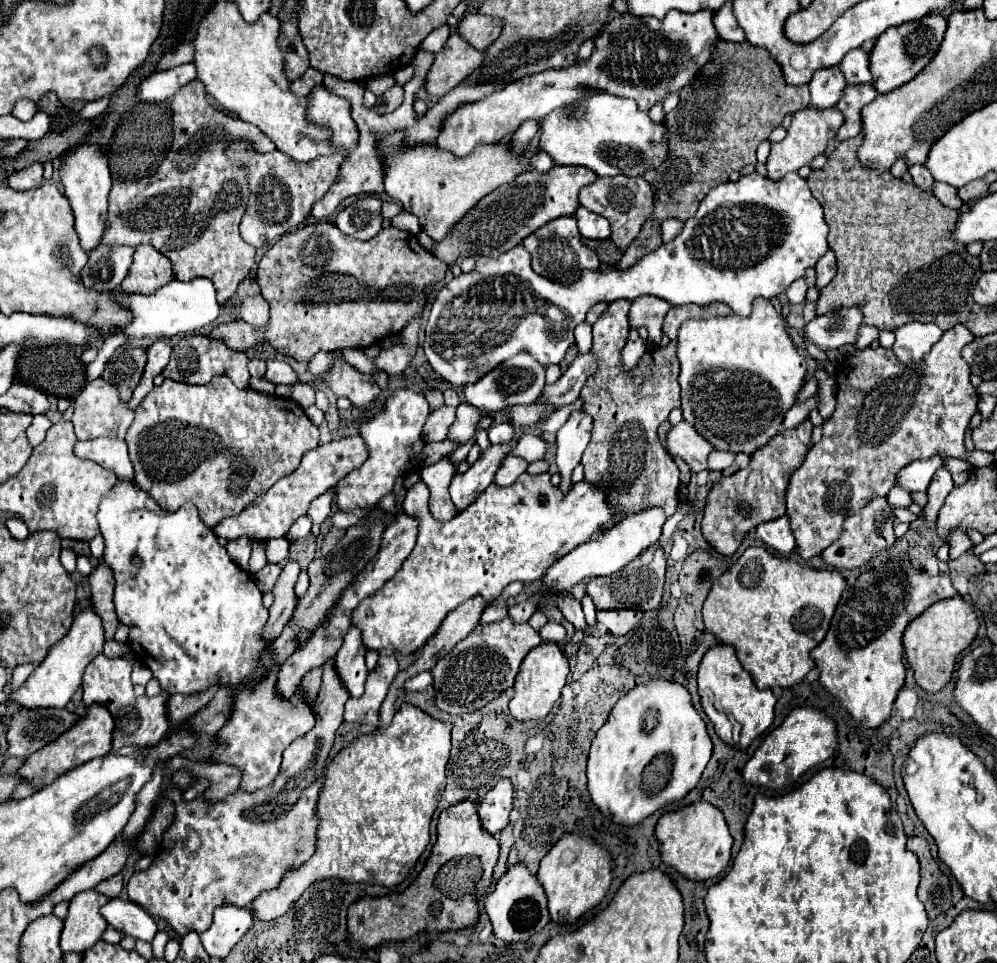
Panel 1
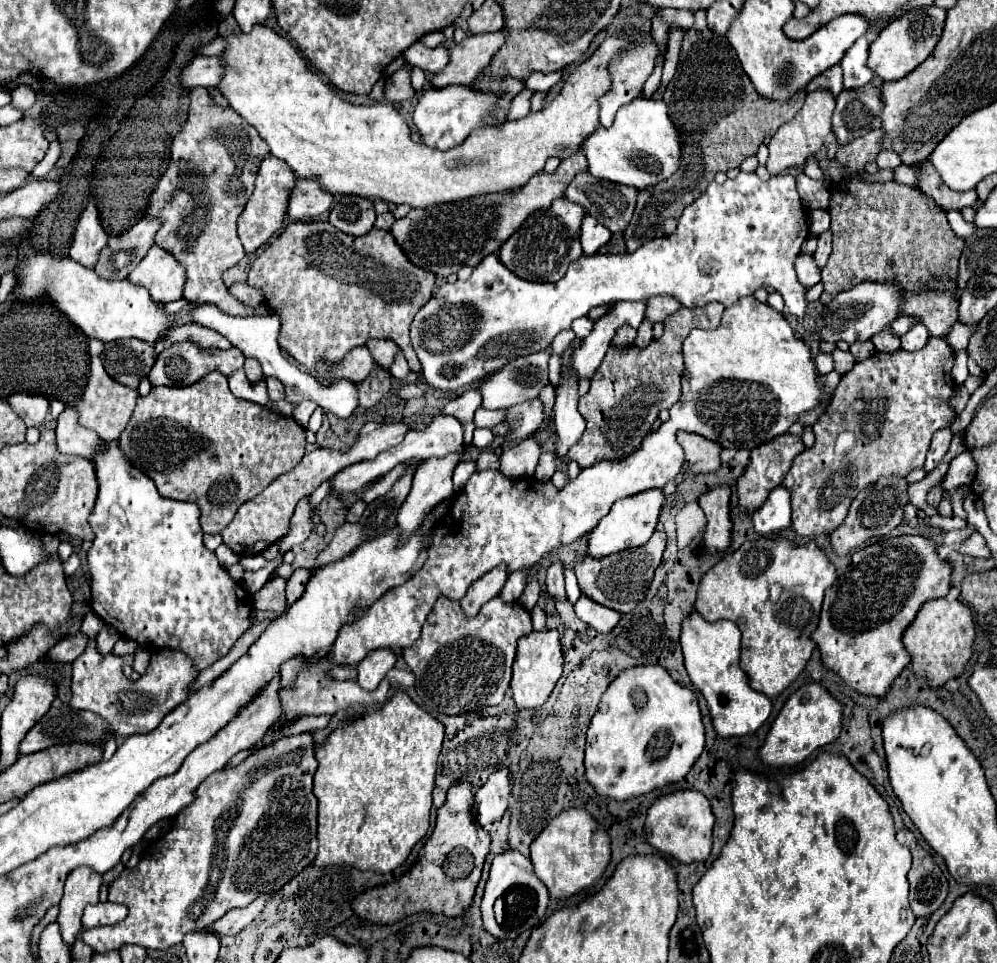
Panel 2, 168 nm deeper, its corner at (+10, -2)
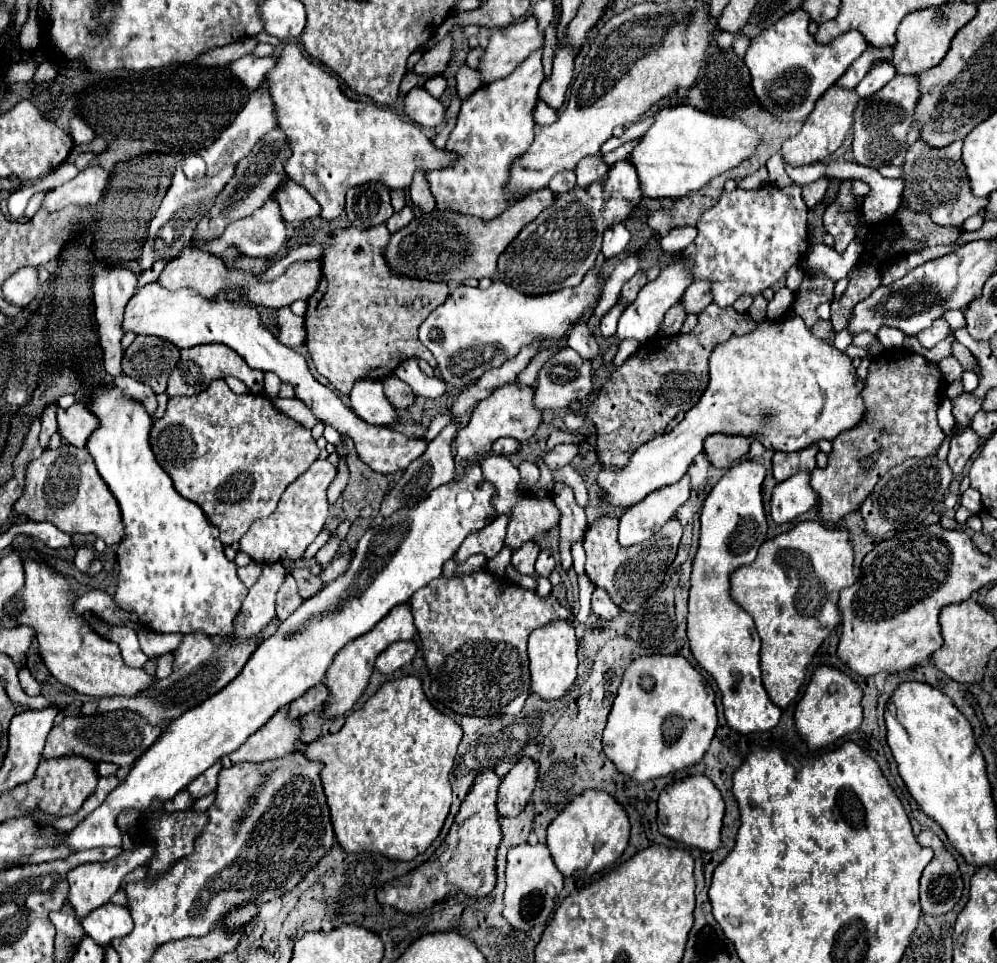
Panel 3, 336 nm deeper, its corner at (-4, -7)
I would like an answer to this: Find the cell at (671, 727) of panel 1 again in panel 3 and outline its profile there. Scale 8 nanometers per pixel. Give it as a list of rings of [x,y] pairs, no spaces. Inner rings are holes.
[[[681,655],[637,657],[623,673],[607,727],[603,749],[621,773],[639,783],[695,765],[717,729],[715,691]]]

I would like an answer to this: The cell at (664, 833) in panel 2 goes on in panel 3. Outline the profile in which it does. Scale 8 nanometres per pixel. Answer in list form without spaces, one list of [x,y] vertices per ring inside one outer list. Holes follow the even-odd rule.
[[[689,775],[681,781],[673,781],[667,785],[657,801],[659,815],[659,831],[673,839],[673,841],[683,841],[689,847],[697,847],[701,851],[715,851],[721,845],[721,819],[725,813],[723,797],[715,783],[707,775]]]

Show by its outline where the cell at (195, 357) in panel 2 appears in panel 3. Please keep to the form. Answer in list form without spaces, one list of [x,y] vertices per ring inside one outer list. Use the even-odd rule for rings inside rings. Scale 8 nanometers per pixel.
[[[213,343],[213,345],[203,345],[203,347],[197,345],[197,347],[181,349],[181,359],[179,359],[175,371],[171,371],[171,375],[169,375],[167,395],[169,397],[197,395],[197,393],[205,391],[205,387],[209,387],[209,381],[221,379],[221,377],[227,377],[227,375],[233,375],[233,377],[241,379],[251,393],[261,393],[263,391],[263,371],[247,367],[247,363],[243,363],[243,359],[235,351],[231,351],[225,345]]]

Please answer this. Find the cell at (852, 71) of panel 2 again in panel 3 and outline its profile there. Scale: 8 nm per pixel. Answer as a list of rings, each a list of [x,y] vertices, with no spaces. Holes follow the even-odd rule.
[[[877,63],[867,75],[865,79],[855,87],[855,91],[859,93],[859,97],[869,97],[873,93],[877,93],[879,89],[883,89],[893,77],[895,77],[895,67],[891,63]]]

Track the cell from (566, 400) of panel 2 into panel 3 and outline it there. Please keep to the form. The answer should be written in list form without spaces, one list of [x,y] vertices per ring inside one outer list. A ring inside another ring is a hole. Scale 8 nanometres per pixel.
[[[579,319],[579,323],[575,323],[571,327],[567,341],[569,341],[569,347],[573,347],[585,359],[593,359],[599,351],[599,345],[597,345],[593,333],[589,331],[585,319]]]

